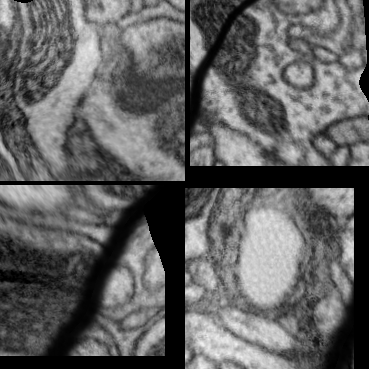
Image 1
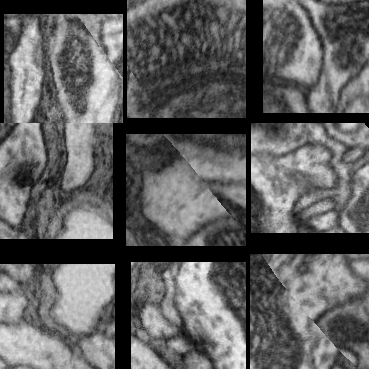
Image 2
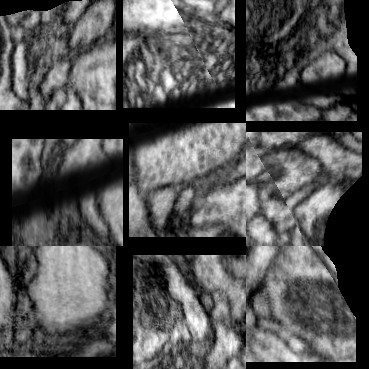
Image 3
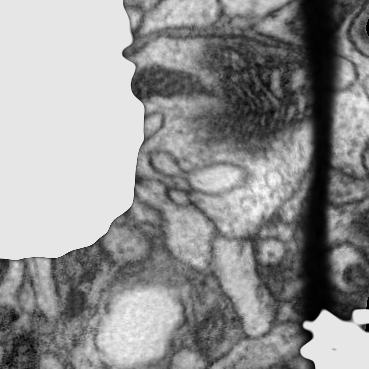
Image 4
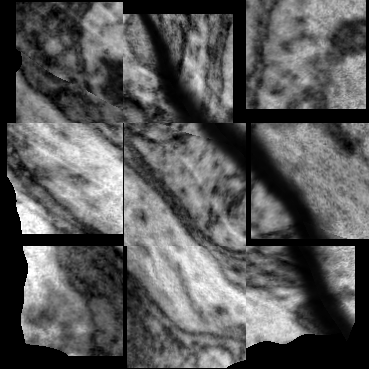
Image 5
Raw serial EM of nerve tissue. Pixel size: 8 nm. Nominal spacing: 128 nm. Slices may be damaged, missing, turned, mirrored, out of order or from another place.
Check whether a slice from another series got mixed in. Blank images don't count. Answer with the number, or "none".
5

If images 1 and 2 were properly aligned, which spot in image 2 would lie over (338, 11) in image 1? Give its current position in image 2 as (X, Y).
(354, 193)

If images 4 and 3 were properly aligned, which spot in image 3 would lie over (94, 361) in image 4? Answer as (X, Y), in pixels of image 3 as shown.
(26, 342)

